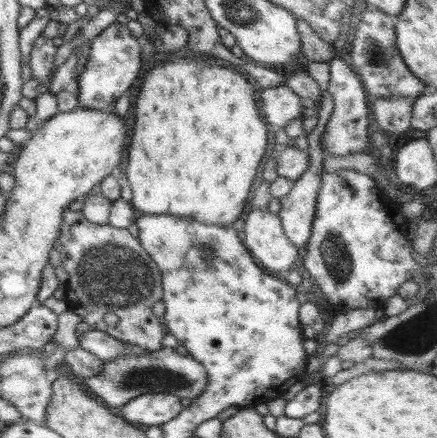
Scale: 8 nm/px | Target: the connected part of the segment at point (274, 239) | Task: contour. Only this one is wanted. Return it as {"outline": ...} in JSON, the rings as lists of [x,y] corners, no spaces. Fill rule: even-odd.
{"outline":[[[259,208],[252,209],[248,216],[246,216],[244,232],[244,244],[246,248],[264,271],[290,271],[292,264],[302,256],[302,252],[300,252],[284,234],[280,216],[272,213],[268,208],[264,210],[260,210]]]}

